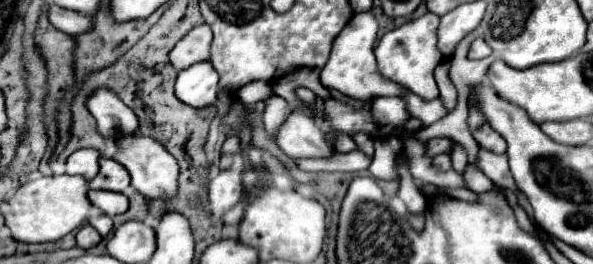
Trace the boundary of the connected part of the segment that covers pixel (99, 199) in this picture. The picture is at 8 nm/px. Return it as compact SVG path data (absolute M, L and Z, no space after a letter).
M89 190L89 200L107 216L117 216L127 212L129 200L125 194L109 192L109 190Z

